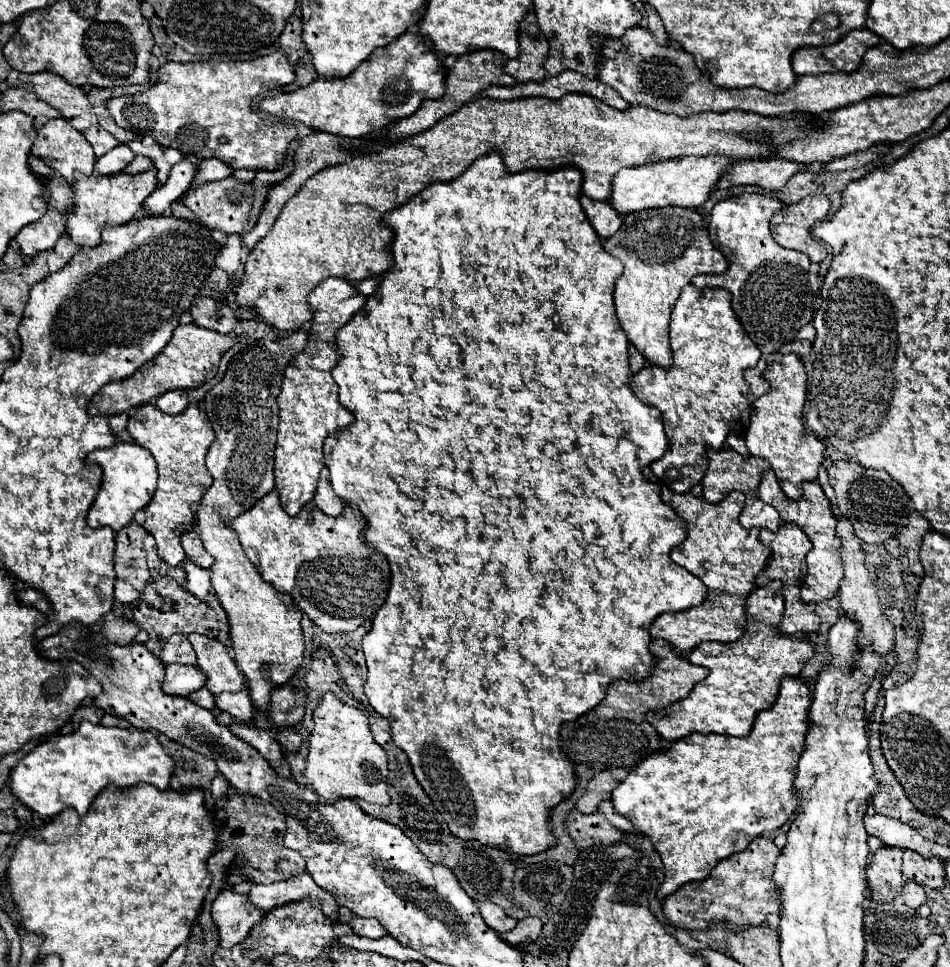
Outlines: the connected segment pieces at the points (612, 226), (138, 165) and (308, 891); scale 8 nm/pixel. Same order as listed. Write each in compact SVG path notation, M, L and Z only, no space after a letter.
M580 196L580 204L590 220L590 224L594 226L594 230L600 234L600 238L612 236L618 232L620 224L622 224L622 216L606 202L596 202L588 196Z
M134 156L134 160L124 168L124 170L120 170L120 174L124 172L124 174L140 174L140 172L144 172L144 170L154 170L156 166L154 166L154 162L148 158L148 156Z
M306 872L294 876L292 880L274 882L268 886L256 884L248 894L248 900L264 912L268 912L268 908L276 908L280 904L288 904L292 900L304 900L304 898L318 898L322 902L324 912L328 912L328 916L336 916L338 902L332 896L328 896L328 892L320 890L312 880L312 876L308 876Z

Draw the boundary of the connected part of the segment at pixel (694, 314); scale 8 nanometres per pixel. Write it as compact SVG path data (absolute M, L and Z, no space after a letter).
M692 284L684 286L670 320L670 344L674 352L674 364L668 370L662 370L658 366L646 366L638 374L632 376L632 392L638 400L642 400L648 406L654 406L662 414L664 430L668 436L668 450L666 454L656 460L650 468L660 480L662 486L670 488L672 492L684 494L692 486L700 484L702 478L698 478L698 462L702 460L702 448L714 448L722 450L726 436L730 432L746 434L750 424L750 404L748 404L748 382L744 380L744 368L754 366L760 360L758 346L748 338L742 324L736 320L730 296L728 292L720 290L708 290L700 292L692 288Z

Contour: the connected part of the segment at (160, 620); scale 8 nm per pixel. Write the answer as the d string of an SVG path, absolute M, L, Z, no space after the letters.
M160 576L152 584L146 584L146 588L144 588L144 592L140 596L138 606L132 612L134 612L132 622L138 624L140 628L144 628L150 634L148 642L144 644L146 650L150 654L154 654L162 664L164 664L164 660L162 660L160 652L162 652L162 646L166 644L166 638L170 638L172 634L200 632L200 634L204 634L208 638L216 638L216 634L212 634L212 632L218 632L218 620L216 620L214 610L206 602L198 600L188 590L184 590L170 576Z

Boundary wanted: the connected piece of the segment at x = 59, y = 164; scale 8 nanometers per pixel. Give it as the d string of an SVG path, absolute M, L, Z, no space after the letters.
M64 118L48 120L38 130L32 154L40 158L46 166L58 170L70 184L76 180L76 172L86 176L94 170L94 150L84 134Z

